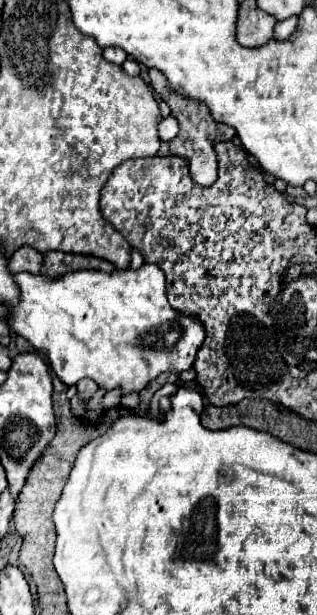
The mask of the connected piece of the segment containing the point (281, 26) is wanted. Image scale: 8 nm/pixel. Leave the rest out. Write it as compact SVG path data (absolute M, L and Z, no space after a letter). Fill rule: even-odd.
M286 18L284 22L278 22L276 30L274 30L274 38L276 40L290 38L294 34L294 30L296 30L296 24L298 24L298 18Z

